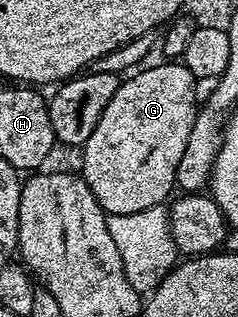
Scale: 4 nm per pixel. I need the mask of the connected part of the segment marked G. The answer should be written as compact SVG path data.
M178 60L161 64L147 65L119 85L82 147L84 164L80 176L107 215L161 206L170 189L175 189L180 156L188 148L188 135L192 133L200 101L194 73L186 65Z

